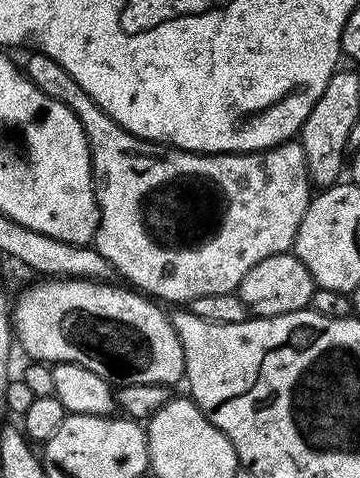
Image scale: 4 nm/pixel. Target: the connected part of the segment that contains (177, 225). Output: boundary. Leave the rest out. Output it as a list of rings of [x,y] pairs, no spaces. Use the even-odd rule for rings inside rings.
[[[40,51],[32,55],[34,57],[23,65],[29,80],[41,92],[41,96],[60,103],[77,116],[89,141],[93,179],[100,186],[96,190],[97,208],[101,211],[101,221],[91,242],[92,248],[97,249],[103,259],[111,262],[114,270],[118,274],[122,273],[132,288],[161,303],[189,303],[185,301],[197,301],[200,297],[221,297],[224,293],[232,294],[239,287],[243,275],[247,275],[255,263],[276,253],[292,250],[299,223],[311,200],[307,155],[300,140],[287,140],[264,150],[260,155],[234,153],[222,156],[221,165],[215,166],[213,173],[173,173],[177,169],[173,161],[159,162],[157,173],[141,173],[142,142],[127,135],[120,125],[116,125],[61,64]],[[136,177],[137,193],[141,197],[159,196],[161,184],[165,184],[165,201],[141,201],[138,205],[129,201],[129,181]]]

